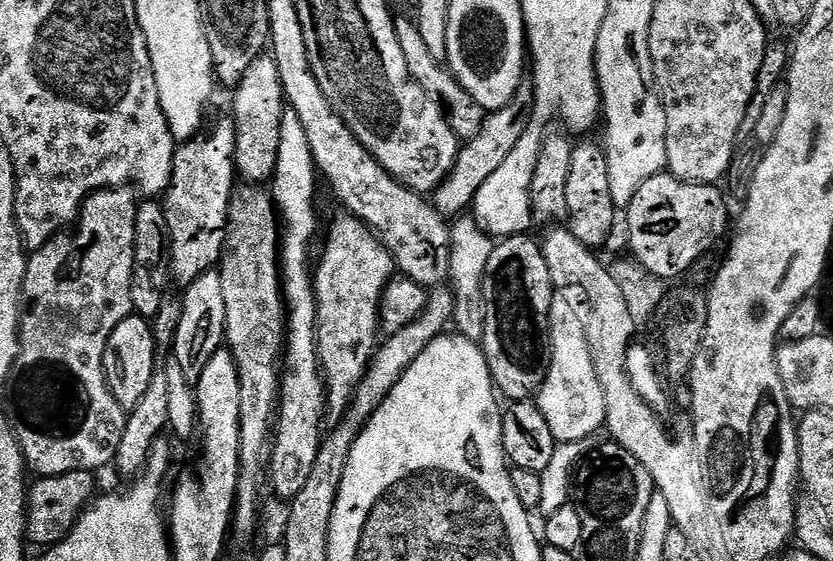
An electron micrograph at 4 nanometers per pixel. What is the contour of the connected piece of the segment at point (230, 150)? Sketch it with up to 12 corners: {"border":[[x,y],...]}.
{"border":[[236,127],[177,147],[162,194],[171,283],[219,265]]}

